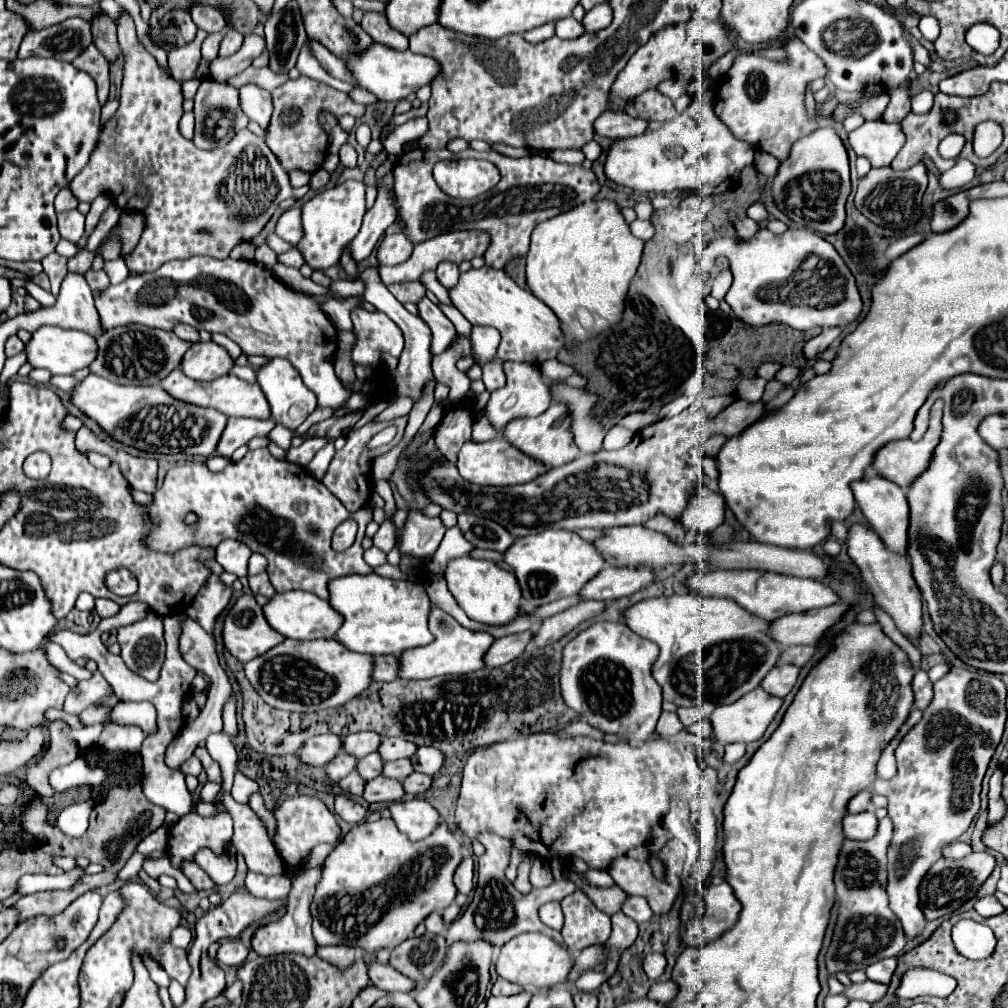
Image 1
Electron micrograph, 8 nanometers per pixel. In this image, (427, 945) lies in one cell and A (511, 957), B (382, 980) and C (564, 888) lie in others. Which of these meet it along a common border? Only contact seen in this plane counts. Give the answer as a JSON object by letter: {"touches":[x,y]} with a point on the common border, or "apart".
{"A":"apart","B":{"touches":[401,973]},"C":{"touches":[445,942]}}

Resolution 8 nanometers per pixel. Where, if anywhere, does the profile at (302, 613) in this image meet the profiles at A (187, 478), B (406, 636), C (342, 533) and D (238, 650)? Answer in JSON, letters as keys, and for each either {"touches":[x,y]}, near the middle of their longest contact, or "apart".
{"A":{"touches":[304,591]},"B":{"touches":[338,613]},"C":"apart","D":{"touches":[269,625]}}

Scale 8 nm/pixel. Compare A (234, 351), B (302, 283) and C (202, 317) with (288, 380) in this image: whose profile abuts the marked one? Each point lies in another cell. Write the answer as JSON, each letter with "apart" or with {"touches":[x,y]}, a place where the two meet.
{"A":"apart","B":"apart","C":{"touches":[300,377]}}

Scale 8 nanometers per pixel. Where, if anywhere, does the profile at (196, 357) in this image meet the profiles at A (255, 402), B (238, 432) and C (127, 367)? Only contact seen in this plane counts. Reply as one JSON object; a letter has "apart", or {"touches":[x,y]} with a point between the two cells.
{"A":{"touches":[201,381]},"B":"apart","C":{"touches":[184,354]}}

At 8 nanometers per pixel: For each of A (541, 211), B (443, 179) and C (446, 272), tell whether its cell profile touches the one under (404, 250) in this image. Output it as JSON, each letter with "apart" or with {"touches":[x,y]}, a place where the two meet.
{"A":{"touches":[401,234]},"B":"apart","C":"apart"}

